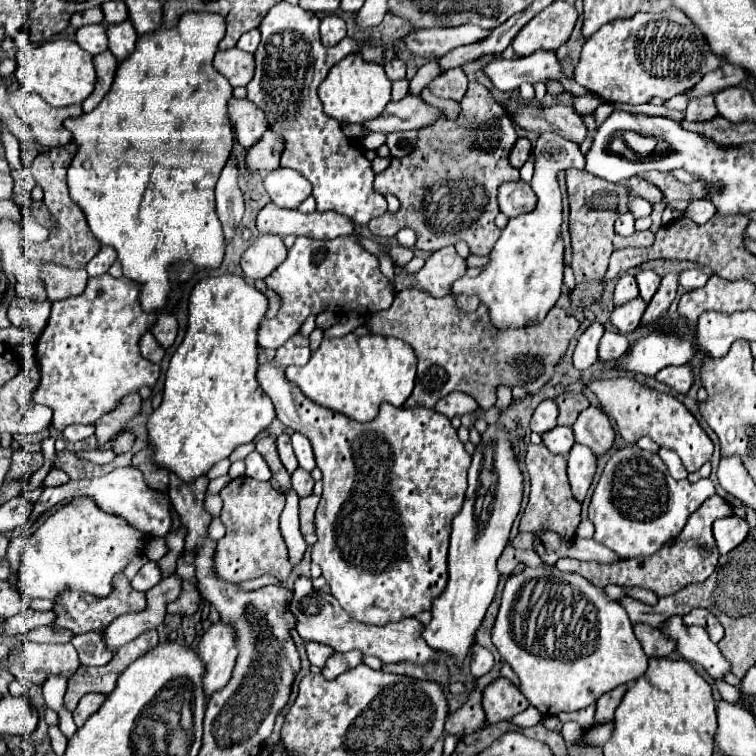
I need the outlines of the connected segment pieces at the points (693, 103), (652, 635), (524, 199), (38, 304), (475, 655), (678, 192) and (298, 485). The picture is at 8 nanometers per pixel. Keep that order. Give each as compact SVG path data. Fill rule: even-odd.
M713 95L693 97L685 111L685 121L711 121L717 117L717 107L713 103Z
M637 623L633 625L633 631L647 657L669 657L675 651L675 641L671 641L667 635L661 635L661 631L651 625Z
M509 181L499 187L499 207L505 217L517 217L535 209L535 193L525 181Z
M15 299L17 305L27 315L27 327L33 333L41 333L47 325L49 313L51 313L51 301L27 301L27 299Z
M475 643L473 645L473 653L471 653L471 673L473 673L473 677L477 679L477 677L489 673L491 667L493 667L493 655L491 655L491 651L487 651L485 647L481 647L481 645Z
M647 171L643 179L655 183L667 201L693 201L693 199L707 199L707 187L703 183L681 183L671 173L659 173L659 171Z
M301 467L291 475L291 483L293 483L293 489L297 491L299 497L307 497L313 491L313 477L309 471L303 471Z

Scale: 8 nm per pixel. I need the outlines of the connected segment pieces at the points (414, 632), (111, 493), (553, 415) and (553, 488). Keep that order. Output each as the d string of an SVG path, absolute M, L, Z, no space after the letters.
M299 577L295 581L295 589L293 589L293 599L291 599L291 607L289 611L295 615L297 619L297 633L301 635L303 641L315 641L315 643L323 643L333 647L339 653L357 649L363 655L373 655L379 657L383 663L399 663L399 661L411 661L411 663L427 663L431 659L439 659L443 657L441 653L433 651L431 647L427 647L427 643L421 639L421 629L423 625L409 617L403 621L391 621L383 627L377 625L365 625L357 619L353 619L347 611L341 609L337 599L331 597L315 597L315 589L311 585L311 579Z
M119 467L115 471L111 471L105 477L99 479L81 479L81 481L69 481L67 485L61 487L45 487L45 493L41 493L41 499L45 497L45 511L51 509L57 503L69 503L71 499L77 497L91 497L95 501L95 505L101 507L101 511L107 513L115 513L119 515L123 521L131 523L131 527L143 531L145 535L153 535L153 537L165 537L171 529L171 503L169 497L157 491L151 491L139 469L135 467Z
M547 399L535 409L533 419L531 419L531 431L543 435L555 425L557 425L557 403L553 399Z
M543 443L541 445L529 445L525 465L531 479L531 497L525 507L525 515L521 517L519 531L537 533L539 529L551 529L559 533L563 541L571 541L575 537L577 525L581 521L581 503L573 499L569 479L565 475L565 457L551 453Z

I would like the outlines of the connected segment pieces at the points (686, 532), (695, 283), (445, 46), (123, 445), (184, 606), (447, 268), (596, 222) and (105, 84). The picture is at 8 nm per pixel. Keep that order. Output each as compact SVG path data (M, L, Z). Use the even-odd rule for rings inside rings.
M713 495L711 499L707 499L707 503L703 503L699 507L699 511L695 511L695 515L691 515L687 525L679 533L679 539L675 539L673 545L665 543L663 549L659 549L655 555L635 557L635 559L619 559L619 563L607 563L607 565L583 563L583 561L575 561L575 559L559 559L555 563L555 567L559 571L579 573L585 579L589 579L595 587L607 587L609 583L621 585L621 587L643 587L643 589L653 591L657 597L665 597L665 595L681 591L683 587L687 587L691 583L705 581L715 571L719 551L717 551L717 545L713 539L711 525L715 519L729 517L729 515L733 515L733 507L723 497Z
M687 269L687 271L681 271L681 277L679 277L679 285L685 289L685 291L693 291L693 289L699 289L707 283L709 275L705 275L701 269Z
M461 25L451 29L421 29L411 33L405 39L405 47L419 57L427 59L439 59L447 51L459 47L459 45L471 45L479 39L485 39L491 35L491 29L481 29L475 25Z
M131 431L119 433L119 435L115 437L115 441L113 441L113 451L115 451L115 455L121 455L121 453L131 451L133 443L135 443L135 435L133 435Z
M183 581L183 593L179 595L177 601L167 605L167 613L177 613L177 615L193 615L199 607L199 591L191 581Z
M443 247L441 251L433 253L425 267L415 273L421 289L431 293L433 297L443 297L449 295L449 287L453 281L459 279L459 267L461 275L467 271L465 259L461 259L455 251L455 247Z
M567 169L567 193L569 193L569 231L573 243L573 263L571 269L577 279L577 289L571 293L571 301L577 307L587 307L601 299L603 293L603 275L607 271L609 257L615 249L621 247L647 247L653 243L653 233L633 233L631 237L621 237L613 231L613 223L619 215L629 211L629 193L631 189L625 183L609 183L587 171Z
M109 51L93 57L93 65L97 69L97 85L95 85L95 91L89 95L89 99L83 103L83 113L93 111L99 105L99 99L103 99L105 93L109 91L115 77L115 69L117 69L117 61L113 59Z

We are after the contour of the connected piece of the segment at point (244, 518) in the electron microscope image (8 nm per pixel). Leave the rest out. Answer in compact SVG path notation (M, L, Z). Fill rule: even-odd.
M237 477L221 489L223 509L221 521L227 527L227 533L217 543L215 553L215 571L221 579L231 583L241 583L261 575L273 575L279 581L285 581L291 573L287 561L287 545L279 531L279 515L285 507L285 493L275 489L273 483L261 483L251 477Z

